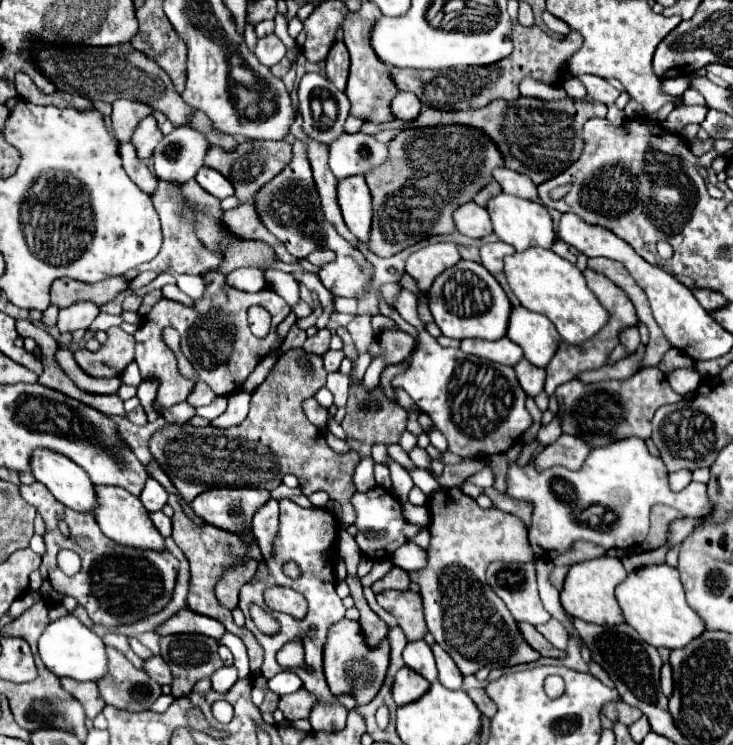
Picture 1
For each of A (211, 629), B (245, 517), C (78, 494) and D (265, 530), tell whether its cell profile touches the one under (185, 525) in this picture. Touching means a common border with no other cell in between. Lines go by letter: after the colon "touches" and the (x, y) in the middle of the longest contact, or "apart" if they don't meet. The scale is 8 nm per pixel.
A: touches (209, 617)
B: touches (220, 528)
C: apart
D: touches (258, 546)

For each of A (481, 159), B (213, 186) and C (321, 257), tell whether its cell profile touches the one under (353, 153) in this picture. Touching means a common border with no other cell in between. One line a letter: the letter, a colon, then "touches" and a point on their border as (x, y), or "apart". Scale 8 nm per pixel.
A: touches (381, 164)
B: apart
C: apart

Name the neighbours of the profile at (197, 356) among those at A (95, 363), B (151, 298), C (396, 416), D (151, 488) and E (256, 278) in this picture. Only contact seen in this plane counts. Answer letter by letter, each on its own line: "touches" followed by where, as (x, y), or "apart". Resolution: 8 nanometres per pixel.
A: touches (134, 347)
B: touches (152, 307)
C: apart
D: apart
E: touches (241, 290)

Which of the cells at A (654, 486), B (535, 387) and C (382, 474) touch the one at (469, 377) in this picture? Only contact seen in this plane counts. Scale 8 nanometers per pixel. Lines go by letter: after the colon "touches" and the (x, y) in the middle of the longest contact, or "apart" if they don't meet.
A: touches (512, 445)
B: touches (519, 382)
C: apart

